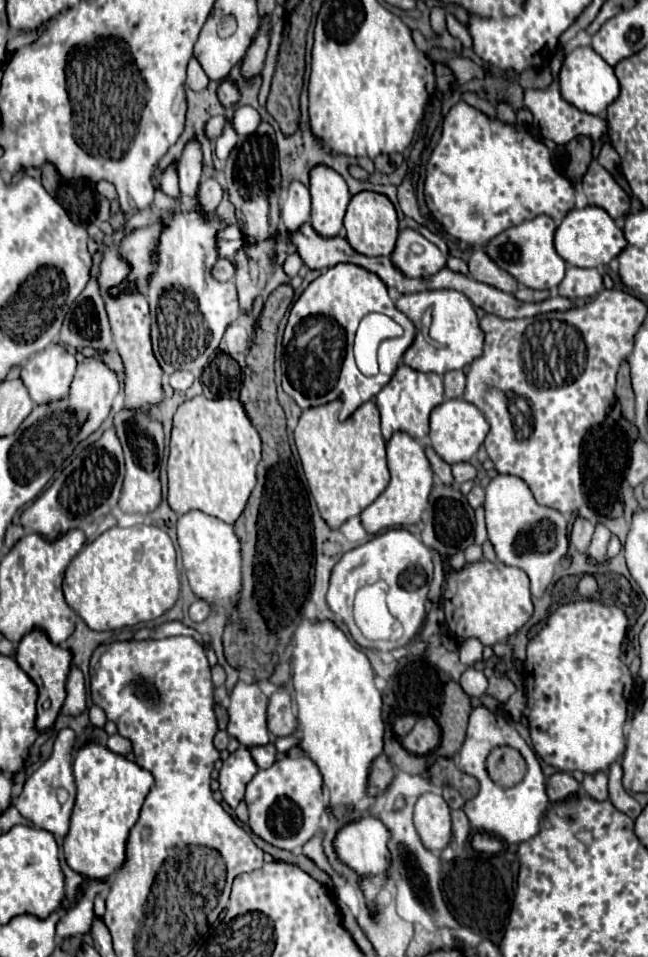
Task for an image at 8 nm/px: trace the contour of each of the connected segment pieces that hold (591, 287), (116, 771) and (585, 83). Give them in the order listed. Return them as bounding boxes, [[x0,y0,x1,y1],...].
[[559,267,603,299],[63,743,153,881],[559,47,619,115]]

